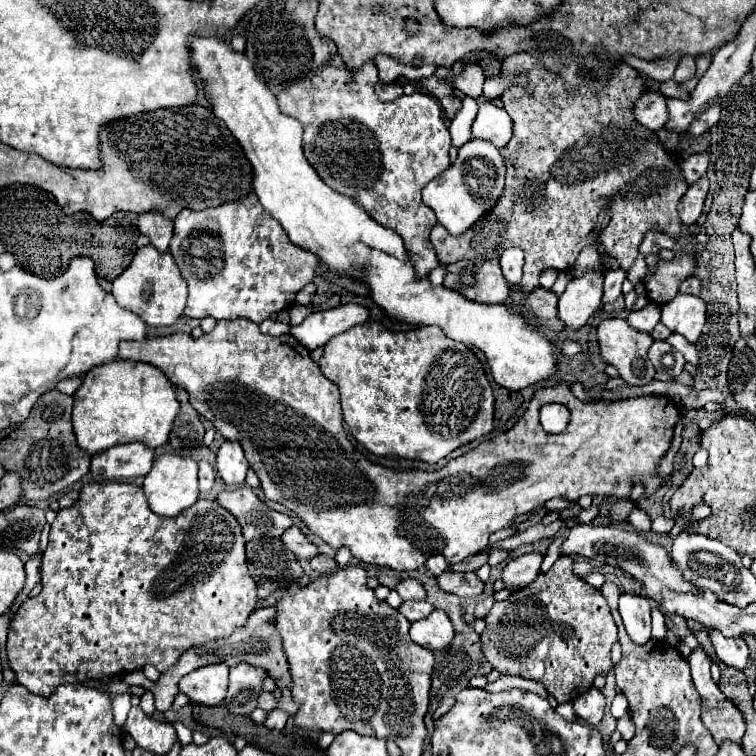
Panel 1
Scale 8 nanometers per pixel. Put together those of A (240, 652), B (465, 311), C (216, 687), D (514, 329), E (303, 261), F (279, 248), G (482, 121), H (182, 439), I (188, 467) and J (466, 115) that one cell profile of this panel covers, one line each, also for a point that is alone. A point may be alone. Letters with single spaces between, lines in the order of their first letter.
A
B D
C
E F
G
H
I
J

